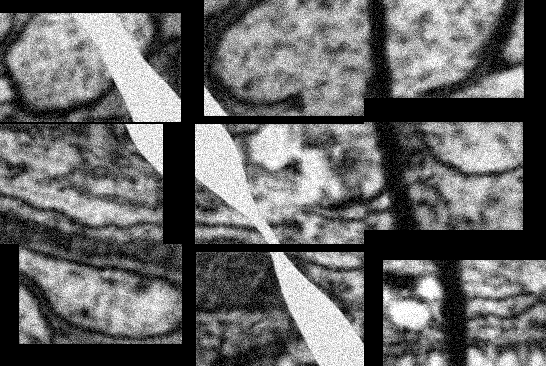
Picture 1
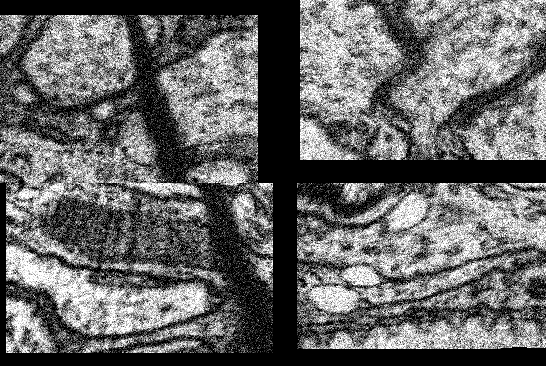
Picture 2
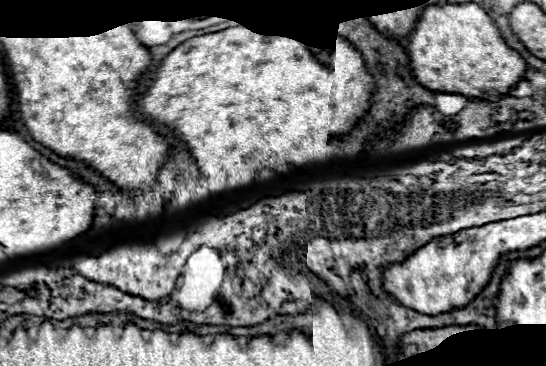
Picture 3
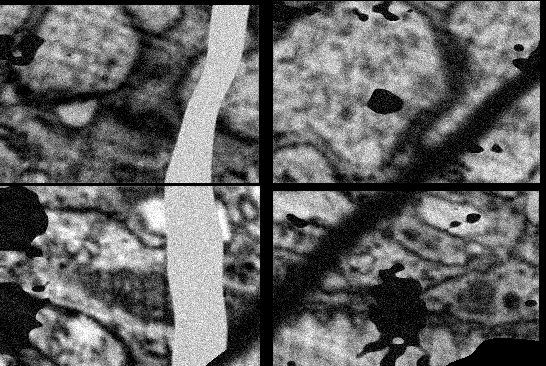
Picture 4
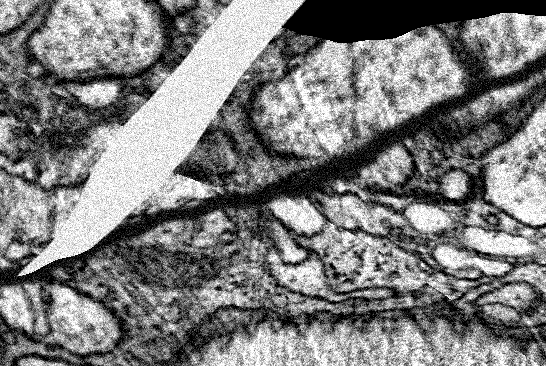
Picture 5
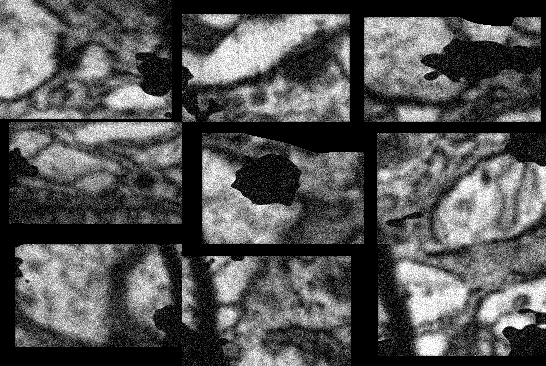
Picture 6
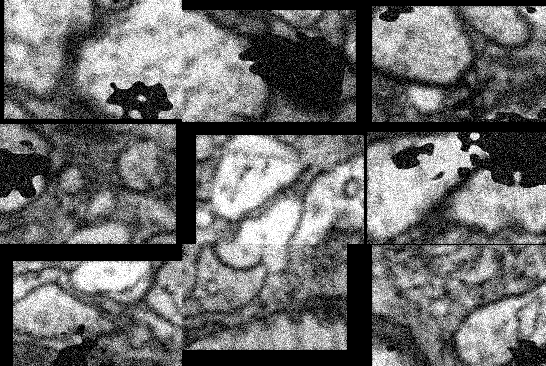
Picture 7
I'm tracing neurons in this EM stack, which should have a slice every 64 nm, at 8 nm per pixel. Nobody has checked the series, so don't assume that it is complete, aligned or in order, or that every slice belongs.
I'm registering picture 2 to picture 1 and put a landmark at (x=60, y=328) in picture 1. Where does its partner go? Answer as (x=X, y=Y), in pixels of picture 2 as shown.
(x=75, y=341)

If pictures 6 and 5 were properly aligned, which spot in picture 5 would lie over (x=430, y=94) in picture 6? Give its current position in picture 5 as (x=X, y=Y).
(x=85, y=68)

